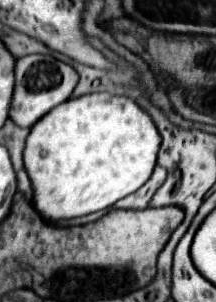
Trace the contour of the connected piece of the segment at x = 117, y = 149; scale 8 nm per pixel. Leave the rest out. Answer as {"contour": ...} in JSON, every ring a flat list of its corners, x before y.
{"contour":[[95,92,59,104,57,108,53,108,53,112,45,114,43,120,33,126,29,144,25,144,25,170,33,180,35,208,45,218,61,220,87,216,91,212,113,206,117,200,139,190,151,178,157,166,161,140,163,138,151,114,127,96]]}

